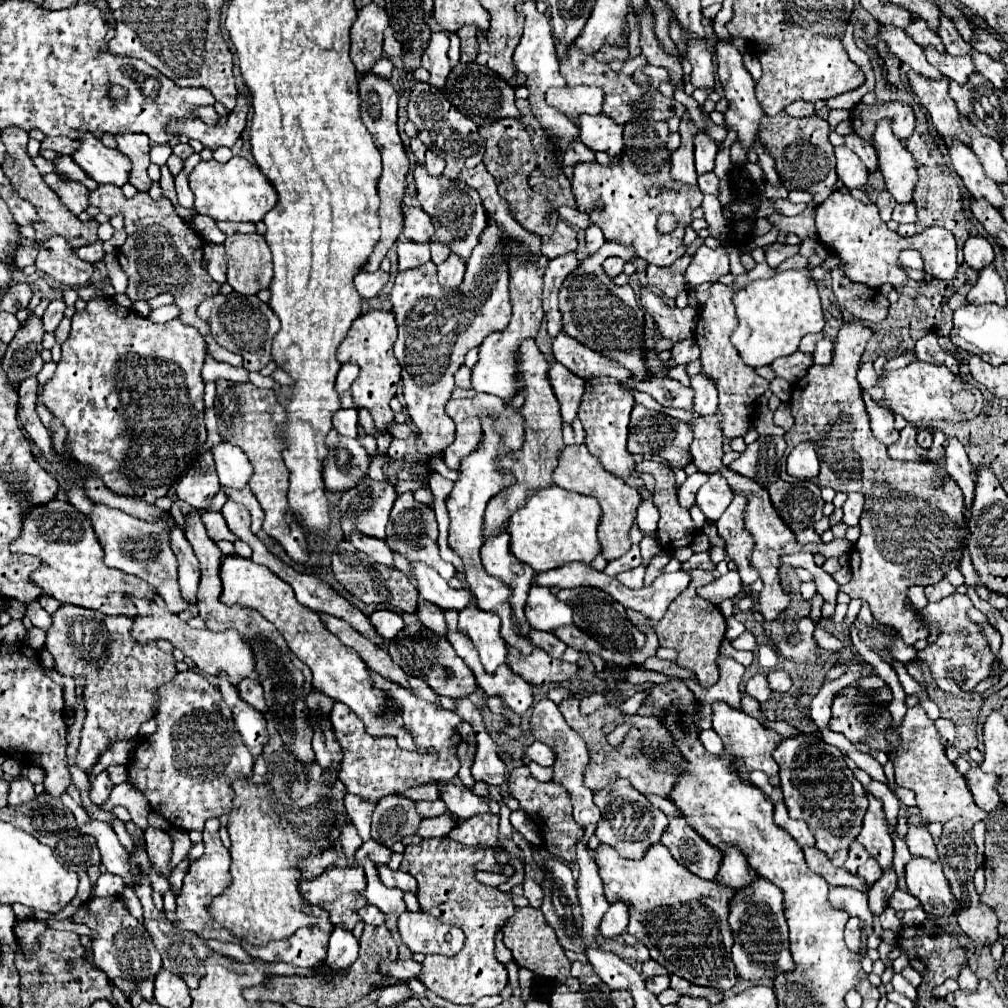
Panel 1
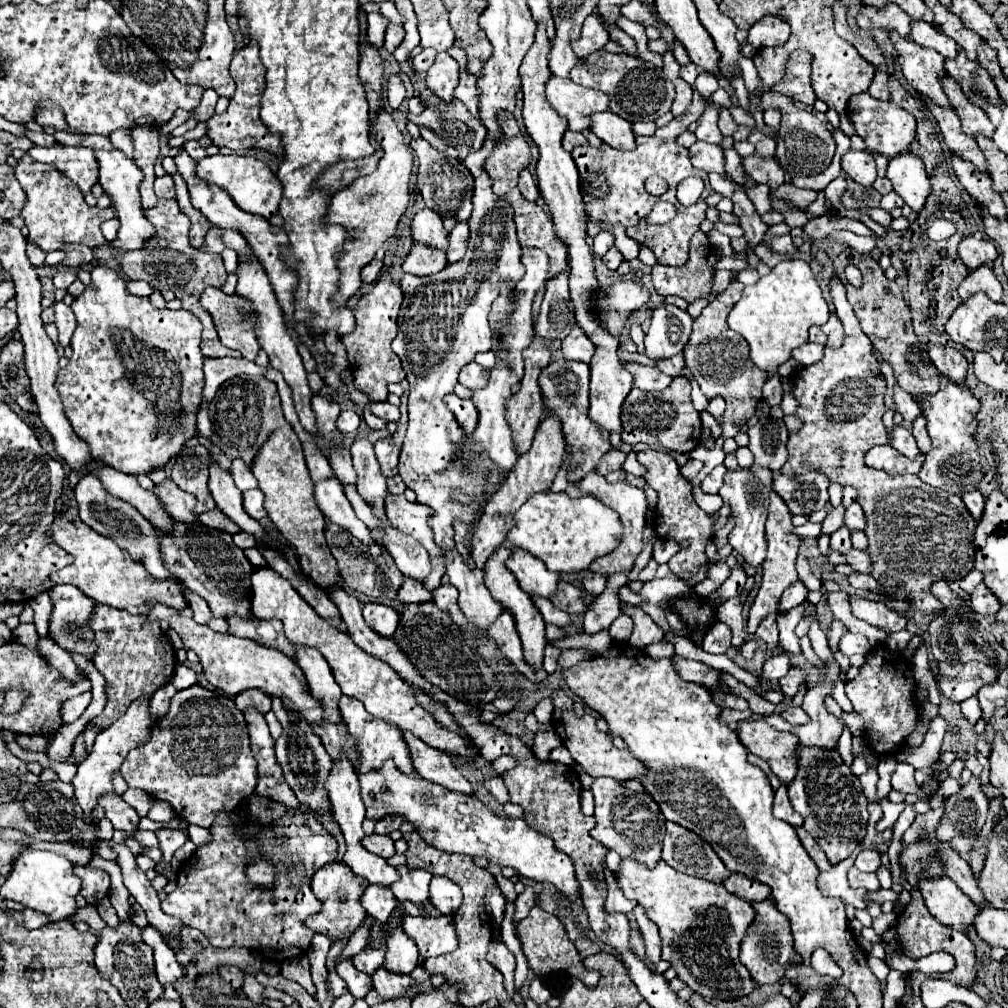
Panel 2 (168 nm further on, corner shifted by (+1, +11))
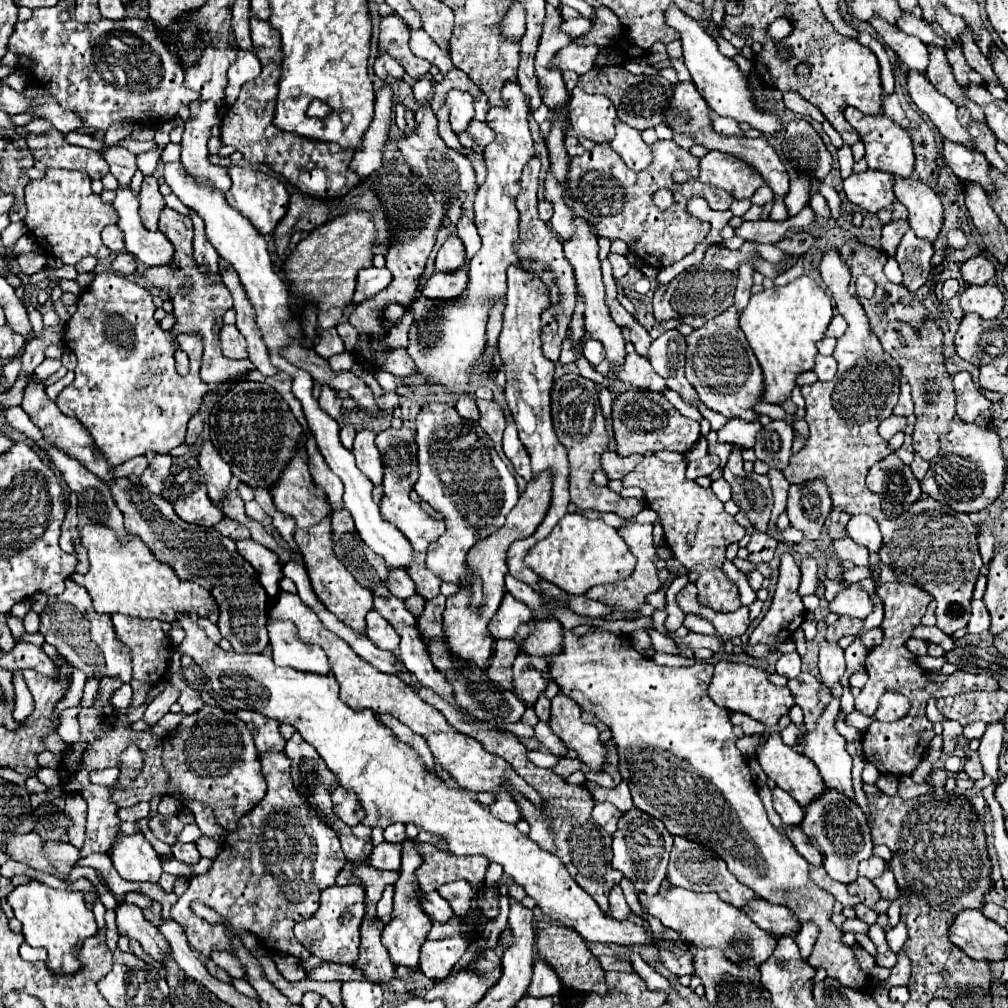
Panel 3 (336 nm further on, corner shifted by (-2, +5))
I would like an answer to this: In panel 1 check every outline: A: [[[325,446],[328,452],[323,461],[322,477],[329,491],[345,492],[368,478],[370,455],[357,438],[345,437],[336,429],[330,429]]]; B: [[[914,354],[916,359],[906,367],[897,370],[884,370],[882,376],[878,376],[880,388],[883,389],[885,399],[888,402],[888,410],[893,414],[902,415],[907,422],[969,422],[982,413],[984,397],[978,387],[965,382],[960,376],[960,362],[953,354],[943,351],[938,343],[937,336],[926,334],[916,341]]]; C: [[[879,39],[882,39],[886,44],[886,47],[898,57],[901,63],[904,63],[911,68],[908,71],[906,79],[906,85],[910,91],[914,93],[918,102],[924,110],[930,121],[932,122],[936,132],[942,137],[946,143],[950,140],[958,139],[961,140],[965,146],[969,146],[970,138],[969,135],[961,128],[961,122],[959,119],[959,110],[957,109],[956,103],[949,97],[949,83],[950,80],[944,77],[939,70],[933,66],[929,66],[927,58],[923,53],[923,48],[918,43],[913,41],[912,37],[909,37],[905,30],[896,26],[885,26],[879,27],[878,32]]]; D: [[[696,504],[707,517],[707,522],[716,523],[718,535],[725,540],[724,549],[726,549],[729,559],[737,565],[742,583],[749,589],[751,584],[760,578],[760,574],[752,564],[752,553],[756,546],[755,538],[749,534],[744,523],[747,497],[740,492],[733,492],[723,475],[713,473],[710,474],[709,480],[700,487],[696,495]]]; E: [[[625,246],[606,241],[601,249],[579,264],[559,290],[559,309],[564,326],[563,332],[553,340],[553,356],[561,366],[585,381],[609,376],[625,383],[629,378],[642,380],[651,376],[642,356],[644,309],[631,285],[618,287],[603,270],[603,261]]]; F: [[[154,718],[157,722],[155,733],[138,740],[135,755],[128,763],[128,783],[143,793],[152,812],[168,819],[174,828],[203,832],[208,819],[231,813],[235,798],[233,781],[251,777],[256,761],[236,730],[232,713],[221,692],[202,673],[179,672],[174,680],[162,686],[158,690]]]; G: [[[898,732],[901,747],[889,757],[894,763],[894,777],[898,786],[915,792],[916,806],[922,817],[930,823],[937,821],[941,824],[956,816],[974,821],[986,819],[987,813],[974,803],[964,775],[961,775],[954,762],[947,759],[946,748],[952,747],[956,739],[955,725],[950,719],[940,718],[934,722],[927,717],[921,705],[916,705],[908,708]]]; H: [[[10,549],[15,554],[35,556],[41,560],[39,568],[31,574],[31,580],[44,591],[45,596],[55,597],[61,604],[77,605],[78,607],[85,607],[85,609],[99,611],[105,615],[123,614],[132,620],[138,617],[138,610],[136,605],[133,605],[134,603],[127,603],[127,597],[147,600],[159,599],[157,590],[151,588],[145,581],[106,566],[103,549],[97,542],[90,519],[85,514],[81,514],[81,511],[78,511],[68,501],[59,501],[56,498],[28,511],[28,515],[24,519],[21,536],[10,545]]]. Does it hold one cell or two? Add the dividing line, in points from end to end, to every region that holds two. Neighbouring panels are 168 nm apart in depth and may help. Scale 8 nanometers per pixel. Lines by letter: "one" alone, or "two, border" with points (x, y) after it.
A: one
B: two, border (916, 359), (943, 365), (948, 370), (959, 375)
C: two, border (911, 70), (927, 77), (936, 78), (943, 76)
D: two, border (734, 492), (730, 502), (716, 522)
E: two, border (563, 332), (622, 364), (631, 372), (631, 377)
F: one
G: two, border (934, 722), (934, 727), (945, 748)
H: one

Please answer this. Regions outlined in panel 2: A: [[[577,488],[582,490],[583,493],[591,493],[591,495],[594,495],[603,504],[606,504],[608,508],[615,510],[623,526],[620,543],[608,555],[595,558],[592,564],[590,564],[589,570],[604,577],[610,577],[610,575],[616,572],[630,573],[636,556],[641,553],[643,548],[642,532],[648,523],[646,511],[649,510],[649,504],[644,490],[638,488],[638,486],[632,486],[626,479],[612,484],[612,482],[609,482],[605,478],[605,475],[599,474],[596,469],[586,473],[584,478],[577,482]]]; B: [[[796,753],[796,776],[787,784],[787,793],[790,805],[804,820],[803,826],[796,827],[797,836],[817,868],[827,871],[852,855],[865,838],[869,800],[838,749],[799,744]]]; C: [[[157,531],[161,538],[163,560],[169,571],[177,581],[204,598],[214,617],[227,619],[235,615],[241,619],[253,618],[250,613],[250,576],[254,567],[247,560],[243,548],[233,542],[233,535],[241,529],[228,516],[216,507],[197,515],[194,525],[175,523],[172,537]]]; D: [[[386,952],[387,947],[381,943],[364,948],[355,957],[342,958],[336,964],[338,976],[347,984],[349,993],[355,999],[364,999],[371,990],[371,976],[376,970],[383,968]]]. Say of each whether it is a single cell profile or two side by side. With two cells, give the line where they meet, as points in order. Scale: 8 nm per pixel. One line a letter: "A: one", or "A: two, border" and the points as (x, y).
A: one
B: two, border (803, 824), (803, 827), (815, 840), (832, 865)
C: two, border (197, 521), (199, 520), (209, 527), (218, 528), (232, 535)
D: two, border (353, 957), (353, 965), (370, 977)

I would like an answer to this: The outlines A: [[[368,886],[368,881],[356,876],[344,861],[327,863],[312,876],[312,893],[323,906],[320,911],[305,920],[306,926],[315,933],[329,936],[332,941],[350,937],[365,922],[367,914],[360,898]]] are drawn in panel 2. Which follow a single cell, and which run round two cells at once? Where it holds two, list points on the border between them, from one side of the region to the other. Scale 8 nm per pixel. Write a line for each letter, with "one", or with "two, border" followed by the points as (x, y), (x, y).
A: one

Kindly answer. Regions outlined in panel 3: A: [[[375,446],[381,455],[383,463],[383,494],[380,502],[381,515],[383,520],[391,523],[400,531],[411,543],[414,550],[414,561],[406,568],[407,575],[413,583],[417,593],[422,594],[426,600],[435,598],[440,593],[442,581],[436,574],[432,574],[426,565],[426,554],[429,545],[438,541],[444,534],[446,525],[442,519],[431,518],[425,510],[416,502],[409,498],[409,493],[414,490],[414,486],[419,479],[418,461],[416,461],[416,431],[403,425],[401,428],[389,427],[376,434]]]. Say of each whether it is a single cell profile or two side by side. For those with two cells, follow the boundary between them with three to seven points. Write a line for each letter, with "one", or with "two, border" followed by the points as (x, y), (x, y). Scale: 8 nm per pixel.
A: one

